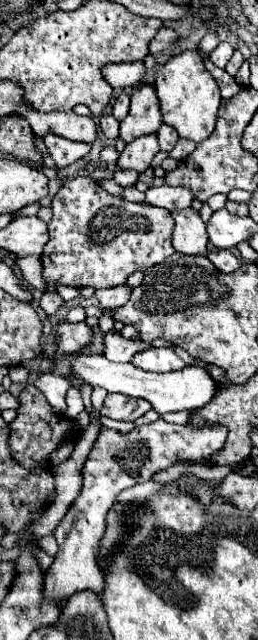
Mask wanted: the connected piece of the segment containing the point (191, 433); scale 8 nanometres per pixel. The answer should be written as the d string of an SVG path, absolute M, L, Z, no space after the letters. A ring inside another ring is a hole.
M157 419L155 423L135 427L125 435L115 429L103 427L81 471L83 489L69 507L59 527L55 529L59 553L55 555L53 565L45 571L47 597L55 597L55 601L61 601L61 597L73 595L83 589L101 593L105 581L97 567L97 555L99 555L99 543L105 535L105 517L111 505L115 503L117 495L123 489L149 481L155 473L175 463L207 465L209 457L223 449L225 439L227 439L225 425L203 425L203 427L171 425L163 419Z

